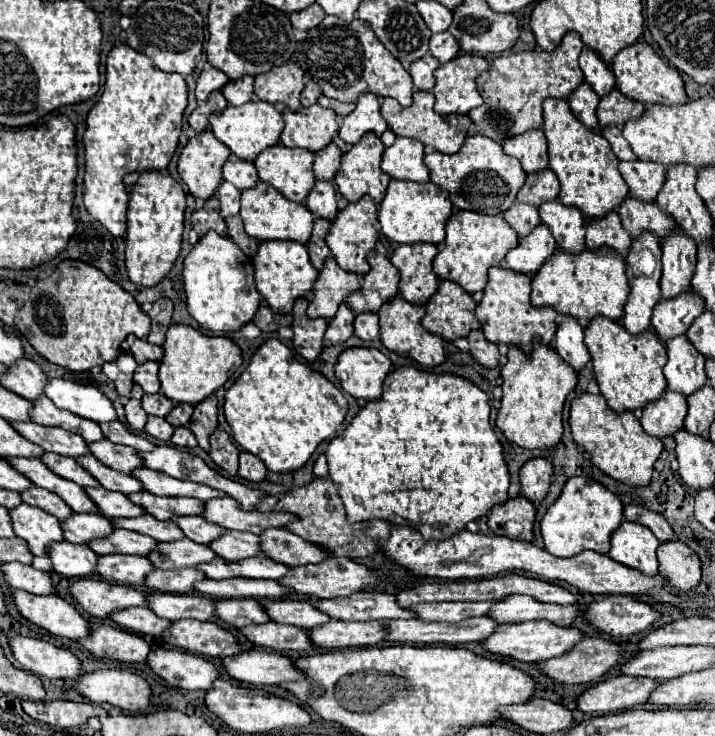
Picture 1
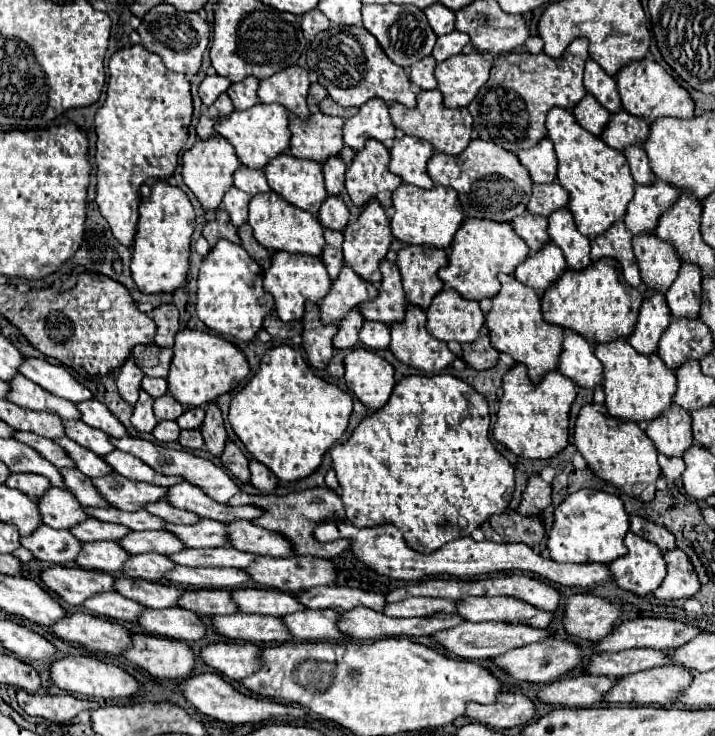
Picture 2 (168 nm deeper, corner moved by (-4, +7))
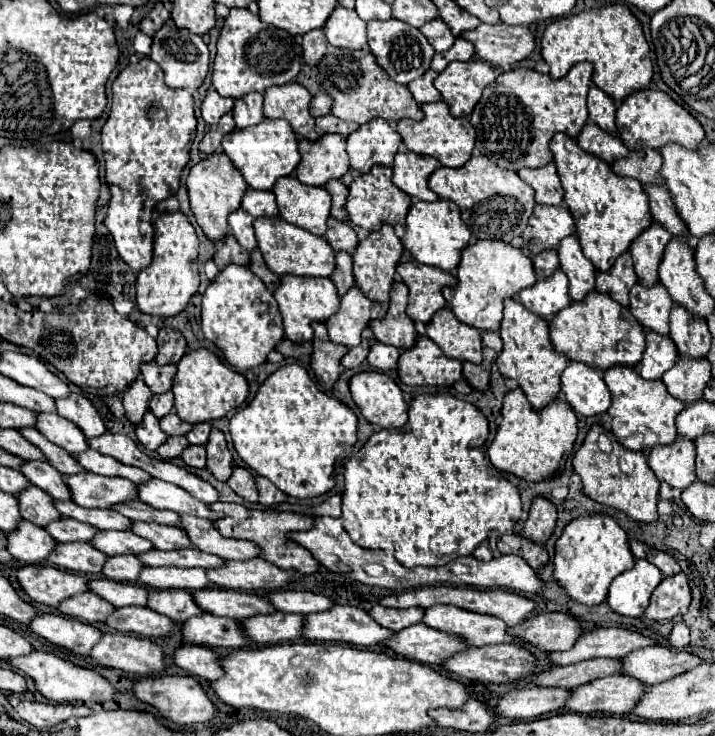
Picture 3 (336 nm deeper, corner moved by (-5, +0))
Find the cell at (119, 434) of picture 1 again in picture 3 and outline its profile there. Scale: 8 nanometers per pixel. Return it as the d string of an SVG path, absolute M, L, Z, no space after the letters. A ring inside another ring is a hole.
M70 394L68 398L56 400L56 408L62 418L72 420L88 438L96 438L108 432L92 402L82 394Z

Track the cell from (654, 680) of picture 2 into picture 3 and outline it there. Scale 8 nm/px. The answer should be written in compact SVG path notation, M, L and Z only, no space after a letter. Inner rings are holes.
M626 674L606 676L602 680L584 684L582 688L574 688L566 708L578 714L602 712L602 714L620 716L636 708L646 688L648 686L644 682L634 680L632 676Z

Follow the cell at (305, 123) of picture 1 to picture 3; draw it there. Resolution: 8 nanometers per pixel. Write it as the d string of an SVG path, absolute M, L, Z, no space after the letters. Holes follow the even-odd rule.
M322 134L318 140L300 140L300 164L296 168L296 178L302 184L324 186L330 178L340 178L350 168L344 136Z

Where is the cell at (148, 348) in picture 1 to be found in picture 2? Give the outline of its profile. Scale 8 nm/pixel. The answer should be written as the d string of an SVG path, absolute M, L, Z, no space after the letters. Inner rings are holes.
M137 345L131 355L137 367L149 377L167 377L173 349L161 349L157 345Z

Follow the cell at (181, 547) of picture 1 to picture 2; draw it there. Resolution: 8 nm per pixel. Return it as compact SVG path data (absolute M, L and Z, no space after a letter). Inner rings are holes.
M165 529L161 531L145 531L145 533L137 533L137 531L129 531L129 537L123 537L121 541L117 541L129 555L139 555L139 553L161 553L161 555L169 555L169 553L177 553L183 549L183 543L177 541L177 537Z

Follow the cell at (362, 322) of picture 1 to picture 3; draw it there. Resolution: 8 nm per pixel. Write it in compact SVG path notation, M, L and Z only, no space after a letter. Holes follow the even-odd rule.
M374 342L368 352L368 362L370 362L370 366L374 366L378 370L394 370L398 356L400 356L398 348L394 348L390 344Z

